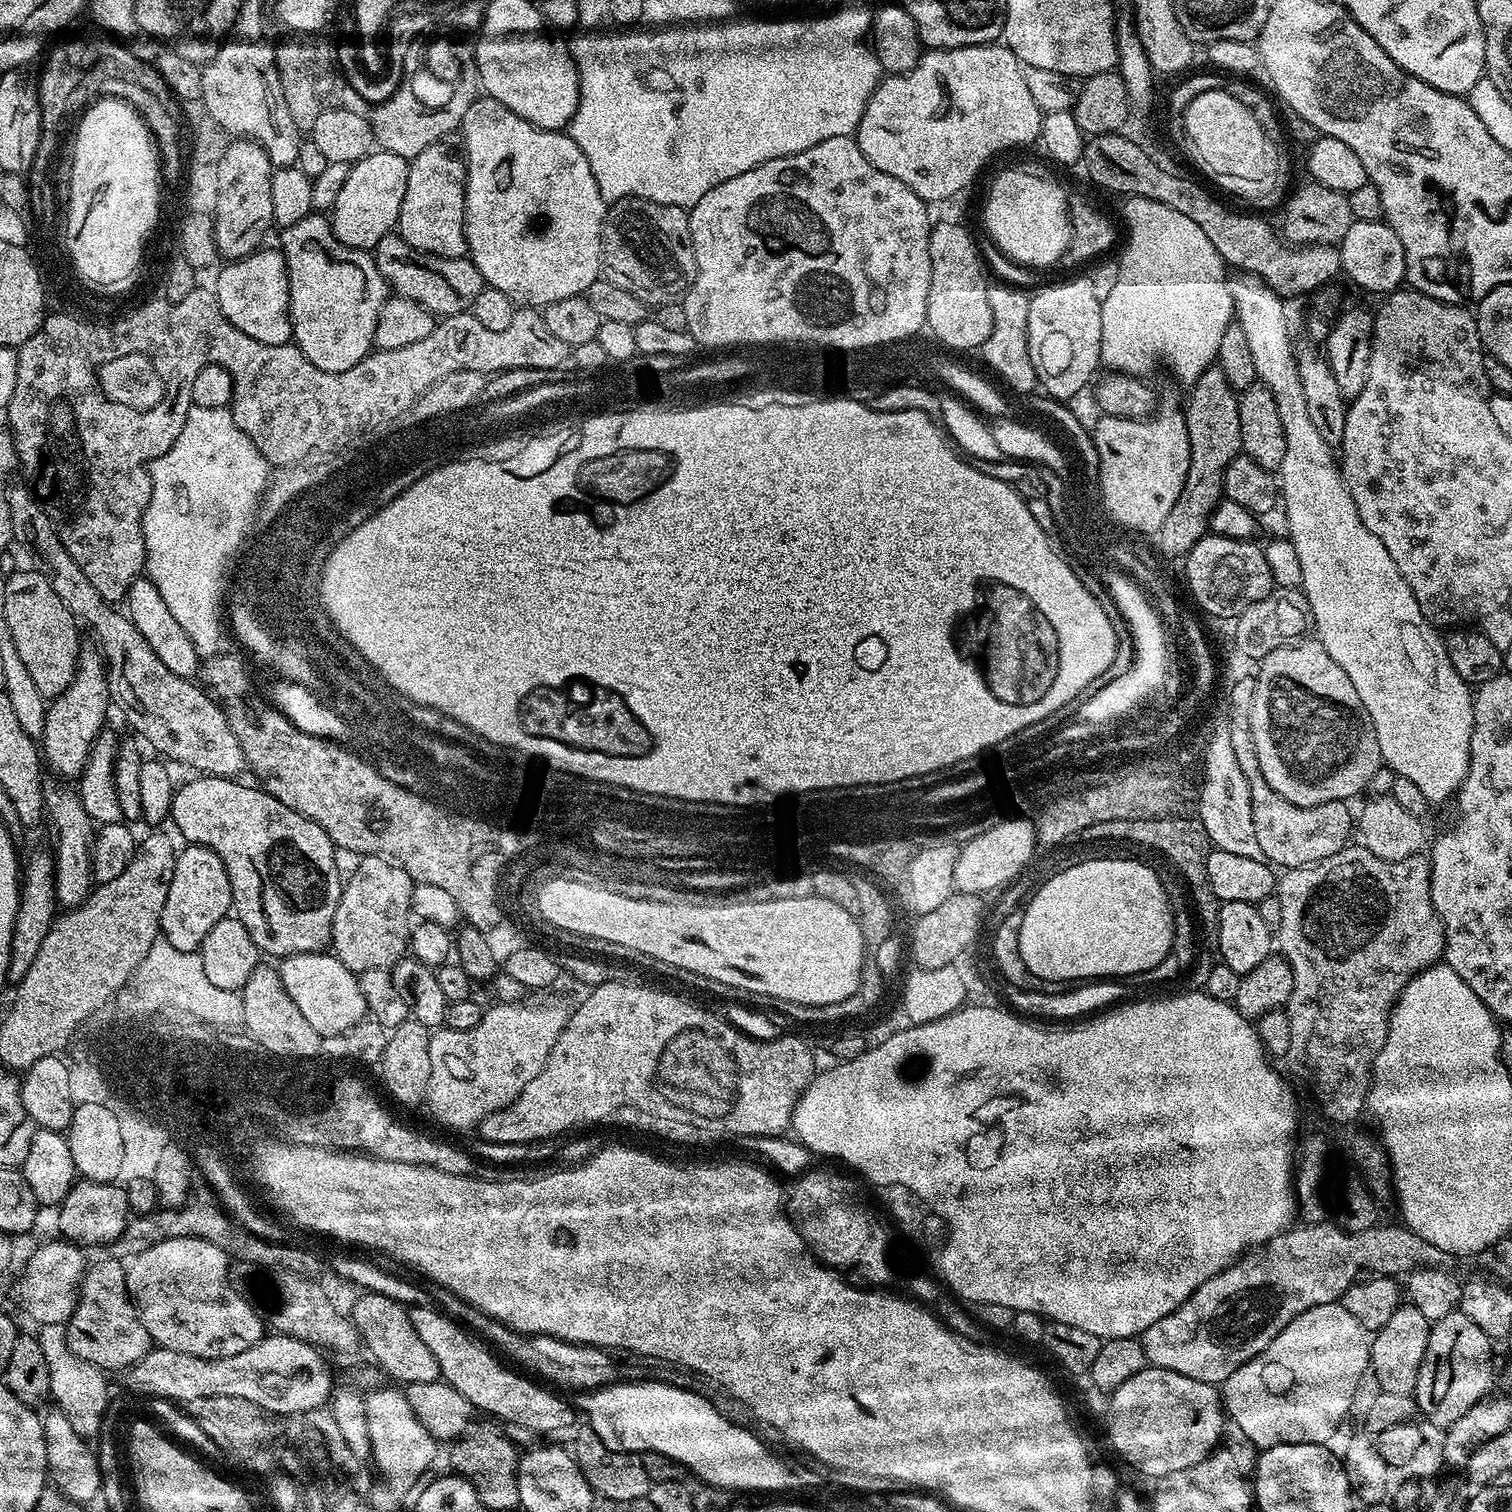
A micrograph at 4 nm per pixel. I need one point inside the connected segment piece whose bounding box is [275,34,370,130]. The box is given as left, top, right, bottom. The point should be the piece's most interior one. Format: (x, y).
(312, 82)

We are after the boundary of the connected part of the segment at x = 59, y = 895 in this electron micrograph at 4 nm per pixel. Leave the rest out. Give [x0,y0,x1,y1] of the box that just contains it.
[44,788,97,909]

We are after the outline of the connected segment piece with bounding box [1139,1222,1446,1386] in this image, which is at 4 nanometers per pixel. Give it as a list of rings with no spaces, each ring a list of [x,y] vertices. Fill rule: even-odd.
[[[1304,1222],[1300,1224],[1301,1228],[1293,1226],[1276,1239],[1245,1252],[1235,1264],[1202,1282],[1202,1286],[1198,1286],[1198,1290],[1178,1306],[1178,1310],[1166,1314],[1166,1318],[1158,1318],[1154,1326],[1142,1333],[1139,1342],[1148,1364],[1162,1370],[1174,1370],[1174,1374],[1186,1374],[1186,1378],[1194,1378],[1194,1382],[1222,1386],[1238,1366],[1262,1354],[1262,1350],[1266,1350],[1266,1346],[1270,1346],[1270,1342],[1274,1342],[1274,1338],[1278,1338],[1278,1334],[1282,1334],[1298,1314],[1314,1306],[1339,1302],[1348,1287],[1357,1283],[1359,1271],[1400,1278],[1417,1268],[1435,1268],[1445,1263],[1446,1254],[1438,1250],[1438,1246],[1426,1242],[1426,1238],[1418,1238],[1418,1234],[1405,1228],[1403,1223],[1395,1223],[1381,1223],[1370,1230],[1347,1232],[1335,1222]]]

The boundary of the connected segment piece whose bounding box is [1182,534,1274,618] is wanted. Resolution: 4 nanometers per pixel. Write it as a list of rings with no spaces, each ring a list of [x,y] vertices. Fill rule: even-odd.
[[[1205,534],[1183,557],[1182,566],[1204,570],[1204,584],[1212,584],[1218,602],[1232,602],[1232,617],[1239,616],[1250,602],[1266,598],[1273,590],[1270,566],[1266,566],[1263,547],[1252,540],[1235,540],[1225,536]]]

